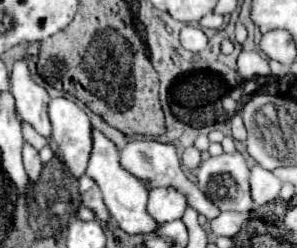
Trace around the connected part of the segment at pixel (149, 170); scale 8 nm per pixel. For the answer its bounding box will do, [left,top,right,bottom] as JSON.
[119,140,219,220]

